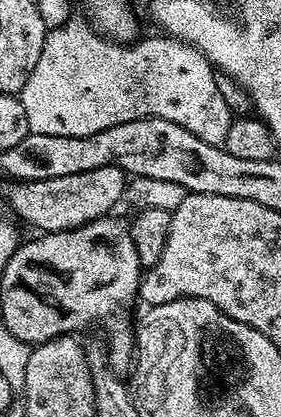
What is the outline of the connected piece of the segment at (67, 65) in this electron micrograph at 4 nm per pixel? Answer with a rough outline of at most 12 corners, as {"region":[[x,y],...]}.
{"region":[[72,16],[20,95],[30,133],[172,120],[225,147],[219,75],[169,36]]}

